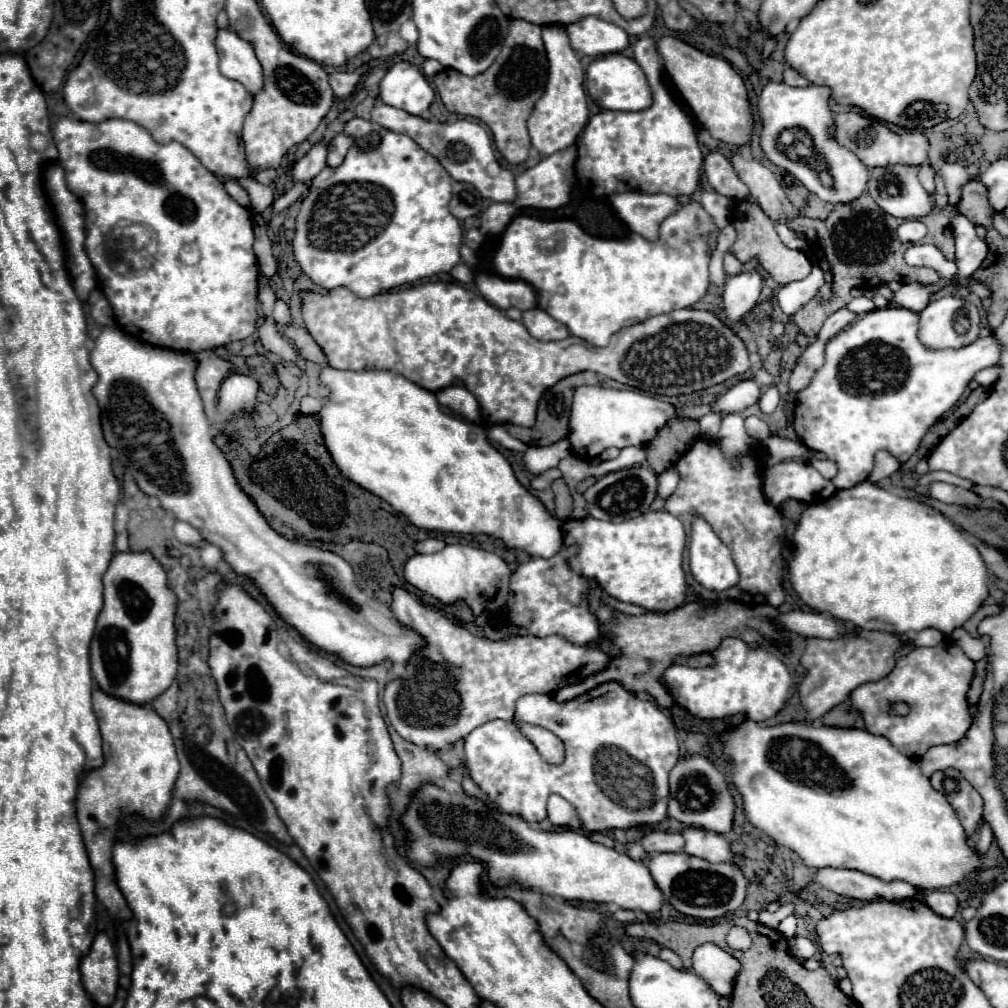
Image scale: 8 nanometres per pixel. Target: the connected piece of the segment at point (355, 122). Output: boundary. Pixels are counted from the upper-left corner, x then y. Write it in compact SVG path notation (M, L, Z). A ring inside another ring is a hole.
M352 119L352 121L346 123L344 133L352 135L352 137L366 137L372 129L374 129L374 127L372 127L370 121L364 121L364 119Z

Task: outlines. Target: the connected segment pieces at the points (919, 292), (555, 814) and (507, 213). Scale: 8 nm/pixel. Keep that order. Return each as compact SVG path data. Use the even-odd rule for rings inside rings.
M942 277L938 279L936 283L904 283L892 297L892 305L896 307L904 307L904 309L910 309L910 311L922 311L934 293L938 293L940 289L944 289L946 285L952 285L956 283L954 279L948 279L948 277Z
M552 795L548 799L548 819L552 825L564 825L564 827L572 827L578 829L578 817L574 815L574 809L570 807L570 803L566 803L566 799L562 799L560 795Z
M492 203L480 215L480 233L482 235L498 235L506 229L506 225L514 219L518 209L510 203Z

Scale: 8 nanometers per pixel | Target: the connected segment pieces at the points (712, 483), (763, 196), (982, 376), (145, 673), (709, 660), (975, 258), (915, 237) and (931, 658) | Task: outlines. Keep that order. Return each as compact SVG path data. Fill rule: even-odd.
M704 437L696 439L694 445L674 463L680 473L676 491L666 499L664 511L678 517L686 531L690 531L692 519L702 517L714 533L724 541L732 551L732 557L738 565L742 579L740 603L752 605L772 605L780 607L784 603L782 591L782 559L780 545L784 535L784 525L780 511L766 503L762 493L762 461L756 455L738 457L740 467L734 467L732 461L724 455L716 441L706 441Z
M736 153L732 157L732 165L738 177L750 187L750 193L756 197L768 219L776 223L786 223L800 217L798 207L794 207L794 203L786 197L782 185L776 181L770 169L756 163L744 153Z
M988 367L988 369L982 369L976 375L976 383L980 383L982 387L992 387L998 377L1000 377L1000 369L998 367Z
M150 551L114 553L104 573L104 607L98 613L90 641L92 677L108 695L144 705L176 679L176 595L166 579L166 569Z
M704 653L700 657L682 657L682 659L676 659L676 663L688 665L688 667L712 667L714 665L714 657Z
M956 207L952 211L958 277L970 277L982 265L982 259L986 259L988 245L976 235L974 225L962 213L958 213Z
M910 219L910 221L904 221L896 233L898 233L898 239L902 239L904 243L916 243L926 235L926 227L918 219Z
M946 639L936 647L914 649L908 657L896 663L894 671L886 679L856 687L850 693L850 705L862 715L868 733L886 737L900 753L910 759L918 759L934 745L952 745L964 739L972 723L966 703L972 673L974 661L970 661L952 639ZM888 701L908 703L910 713L906 717L888 715Z

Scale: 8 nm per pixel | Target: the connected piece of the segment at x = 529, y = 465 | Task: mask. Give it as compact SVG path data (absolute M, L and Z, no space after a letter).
M562 439L554 445L548 445L548 447L528 447L528 451L524 453L526 469L534 475L540 475L546 469L556 467L556 463L560 461L560 445L568 445L568 439Z

